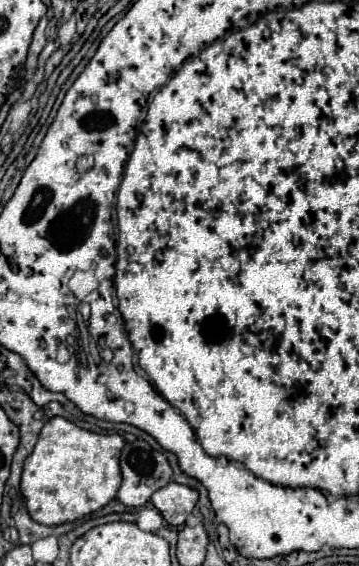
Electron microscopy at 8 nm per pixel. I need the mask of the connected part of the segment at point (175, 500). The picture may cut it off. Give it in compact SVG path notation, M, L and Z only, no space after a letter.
M171 481L169 485L153 493L151 503L159 509L159 513L171 527L181 527L187 515L193 511L197 499L199 499L199 493L195 489Z

